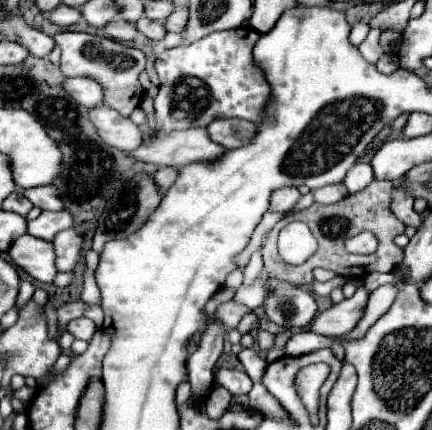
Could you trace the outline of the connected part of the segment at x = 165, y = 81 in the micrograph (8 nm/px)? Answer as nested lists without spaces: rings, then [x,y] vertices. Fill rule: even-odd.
[[[240,26],[164,50],[156,58],[156,72],[160,76],[160,90],[154,98],[158,128],[166,134],[196,126],[206,128],[218,118],[246,118],[262,124],[266,102],[270,100],[270,84],[252,56],[258,38],[260,34],[250,26]]]

